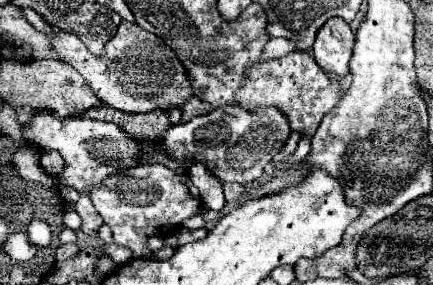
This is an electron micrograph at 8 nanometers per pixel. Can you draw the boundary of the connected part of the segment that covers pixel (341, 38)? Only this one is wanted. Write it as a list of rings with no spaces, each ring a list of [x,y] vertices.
[[[331,18],[327,26],[323,26],[313,44],[315,62],[327,72],[335,76],[349,74],[349,60],[353,54],[355,34],[343,18]]]

